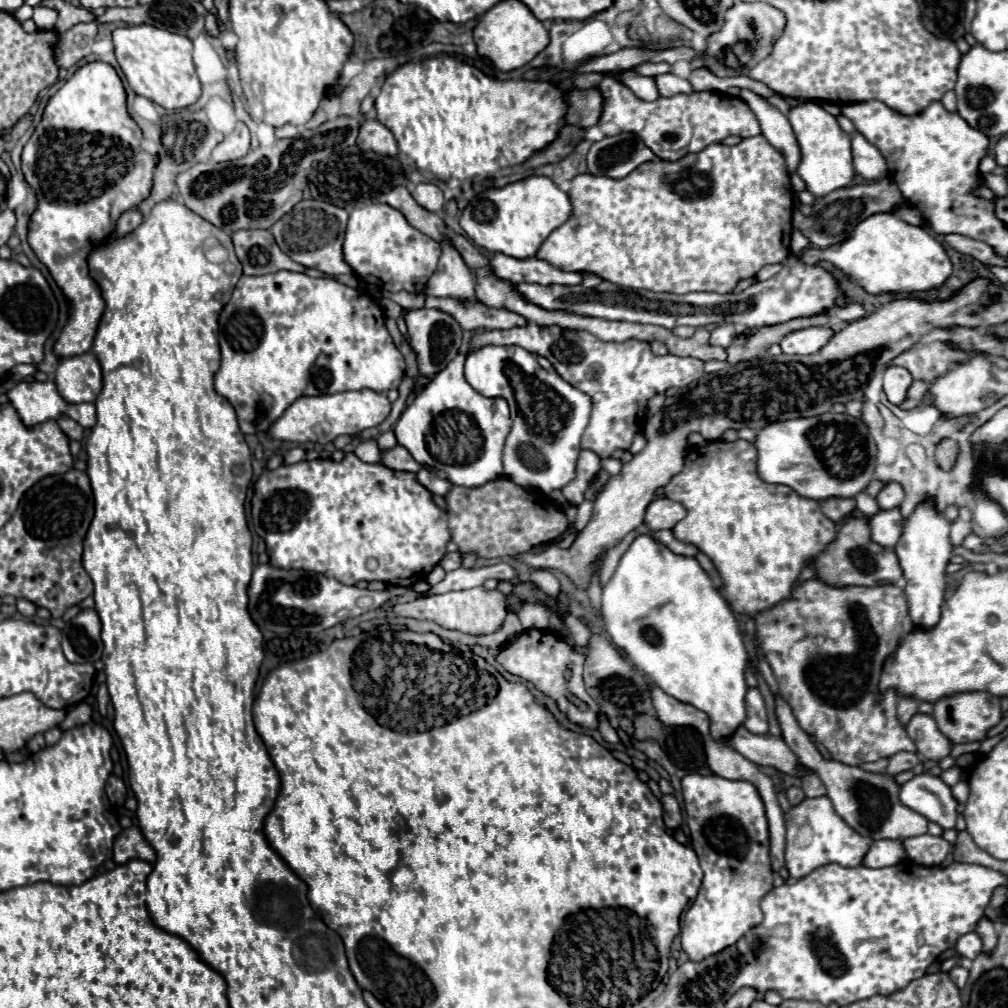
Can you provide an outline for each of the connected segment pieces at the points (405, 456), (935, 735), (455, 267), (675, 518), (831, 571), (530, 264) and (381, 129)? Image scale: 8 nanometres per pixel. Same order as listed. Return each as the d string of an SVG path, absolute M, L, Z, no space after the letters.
M394 447L392 451L384 451L382 463L394 471L406 471L406 473L418 473L420 471L420 465L412 459L412 455L404 447Z
M916 713L906 725L906 733L916 743L918 753L926 759L940 761L950 753L952 743L944 739L944 735L940 735L940 729L936 727L936 721L932 719L932 715Z
M448 239L440 241L440 245L442 245L440 263L426 285L426 295L472 299L474 297L472 269L464 263L462 255L454 249L454 245Z
M654 499L648 509L646 509L646 517L644 517L644 525L650 531L658 531L658 529L672 529L678 521L682 521L686 517L686 509L672 501L672 499Z
M848 517L840 527L838 537L822 551L814 561L814 569L818 571L818 579L828 585L880 585L880 583L896 583L902 577L902 569L898 565L896 553L890 547L880 547L872 543L870 529L866 519Z
M494 253L490 255L490 263L488 263L492 275L500 281L508 281L508 283L540 283L540 285L552 285L552 283L560 283L560 285L580 285L582 275L580 273L566 273L560 271L556 267L552 267L550 263L530 257L530 259L514 259L502 253Z
M368 119L362 123L360 135L358 135L358 147L360 149L370 149L376 151L380 155L396 155L398 147L396 147L396 139L390 133L390 129L386 129L382 123Z

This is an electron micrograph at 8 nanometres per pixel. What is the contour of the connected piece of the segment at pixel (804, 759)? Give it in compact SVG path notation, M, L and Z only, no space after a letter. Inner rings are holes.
M776 695L776 719L782 731L782 739L788 743L788 747L800 757L800 763L806 767L812 767L816 775L822 779L822 783L828 789L828 797L834 805L834 811L860 835L868 839L908 839L916 835L924 835L928 831L928 819L924 819L920 813L904 807L898 801L898 785L884 775L862 771L860 767L850 767L838 761L826 761L814 747L808 733L796 723L796 717L792 715L792 709L788 703Z

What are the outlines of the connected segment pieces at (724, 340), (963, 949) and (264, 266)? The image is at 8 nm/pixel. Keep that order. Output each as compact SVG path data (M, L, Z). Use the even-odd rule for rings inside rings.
M724 323L724 325L718 325L716 329L712 329L710 333L710 343L712 345L720 345L720 347L728 347L734 339L734 335L738 333L738 329L730 323Z
M966 933L958 939L956 943L956 951L962 955L962 957L968 957L968 959L976 959L976 955L982 953L982 939L980 935L976 933Z
M236 231L232 235L236 255L244 267L244 275L266 275L282 269L304 271L304 267L292 261L280 251L270 231Z

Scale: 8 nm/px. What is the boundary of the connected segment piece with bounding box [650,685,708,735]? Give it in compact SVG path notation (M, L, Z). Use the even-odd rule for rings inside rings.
M652 685L650 691L652 691L652 705L656 707L656 717L664 725L694 727L702 735L708 735L708 717L702 711L698 711L692 705L686 705L686 703L672 699L664 691L660 691L660 687L656 687L656 685Z

